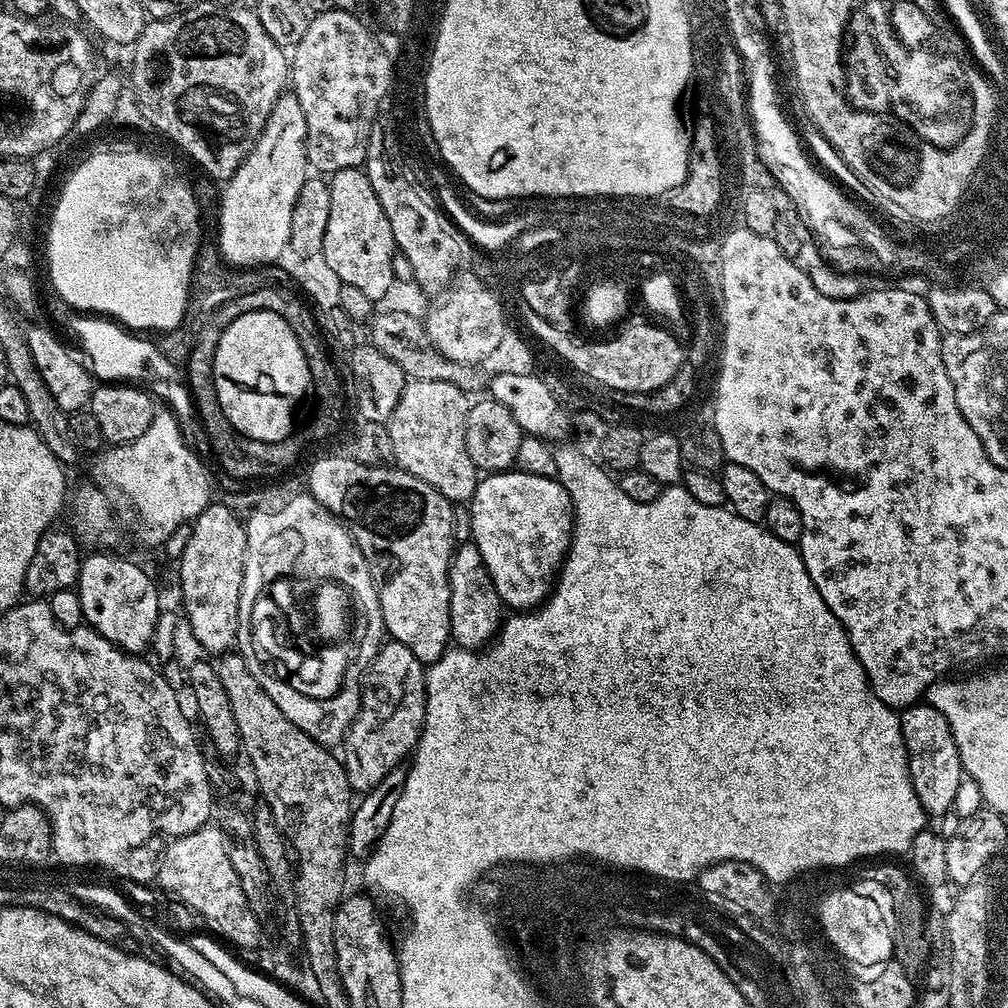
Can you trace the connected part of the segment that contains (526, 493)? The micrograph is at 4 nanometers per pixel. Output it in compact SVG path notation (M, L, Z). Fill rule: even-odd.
M509 470L507 472L494 472L485 475L479 481L470 501L470 515L472 518L472 538L471 543L478 546L478 554L482 554L482 562L486 562L486 570L490 570L490 578L494 578L494 590L498 590L501 605L512 607L512 610L532 610L544 603L548 599L554 581L559 573L561 564L564 563L565 556L568 555L568 546L572 543L572 525L574 523L574 505L570 494L560 485L559 479L550 476L539 476L529 472L519 470Z

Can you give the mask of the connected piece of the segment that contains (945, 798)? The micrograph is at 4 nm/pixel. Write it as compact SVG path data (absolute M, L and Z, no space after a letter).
M927 702L910 705L899 713L899 717L914 794L929 817L940 818L953 811L952 803L965 772L958 754L958 742L954 742L954 734L950 730L950 722L946 722L946 718L942 718L942 714L938 714L938 710L934 710L934 706Z

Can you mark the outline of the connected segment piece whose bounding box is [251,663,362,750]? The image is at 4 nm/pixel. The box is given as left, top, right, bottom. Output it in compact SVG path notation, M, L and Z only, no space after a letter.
M253 663L251 670L254 678L258 678L262 690L266 690L266 694L270 694L270 698L274 698L274 702L280 705L282 714L286 714L286 718L290 718L290 722L294 722L294 726L298 726L298 730L310 734L310 738L314 738L314 742L318 742L323 748L332 750L343 745L344 735L350 730L360 709L362 680L359 675L357 677L353 674L349 675L336 694L325 700L319 700L301 696L291 683L283 684L282 681L272 677L260 664Z

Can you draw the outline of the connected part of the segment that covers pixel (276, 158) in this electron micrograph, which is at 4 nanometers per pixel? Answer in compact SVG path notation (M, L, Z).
M285 92L271 108L255 146L224 186L216 243L229 265L258 268L275 263L287 251L294 202L310 174L305 136L302 106L295 93Z

